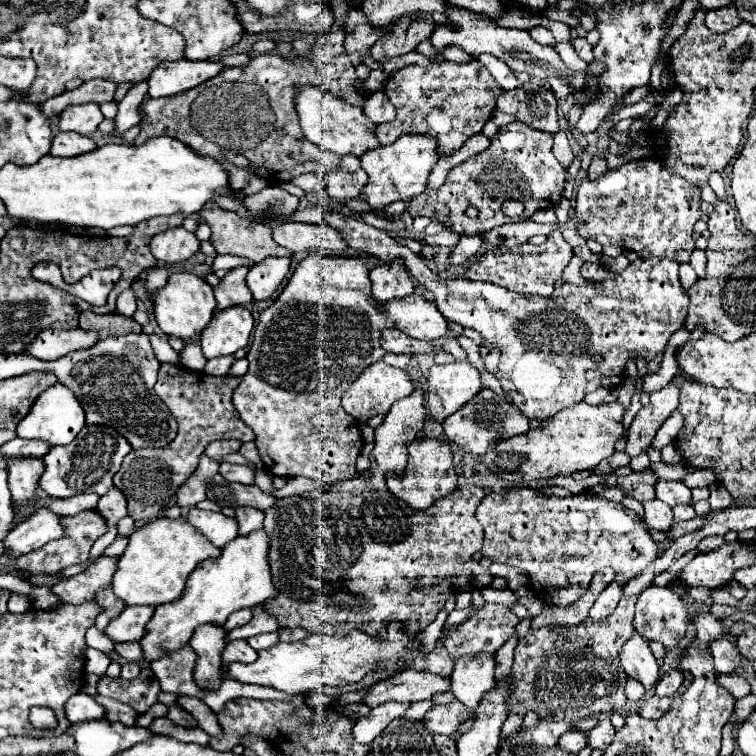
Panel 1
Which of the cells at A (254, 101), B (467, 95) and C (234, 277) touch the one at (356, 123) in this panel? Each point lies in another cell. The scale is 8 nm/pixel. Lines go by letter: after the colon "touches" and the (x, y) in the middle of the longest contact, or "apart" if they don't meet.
A: touches (324, 92)
B: touches (376, 135)
C: apart

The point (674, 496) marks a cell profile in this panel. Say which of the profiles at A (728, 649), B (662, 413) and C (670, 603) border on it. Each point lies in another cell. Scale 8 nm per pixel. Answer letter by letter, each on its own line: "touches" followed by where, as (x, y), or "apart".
A: apart
B: apart
C: apart

